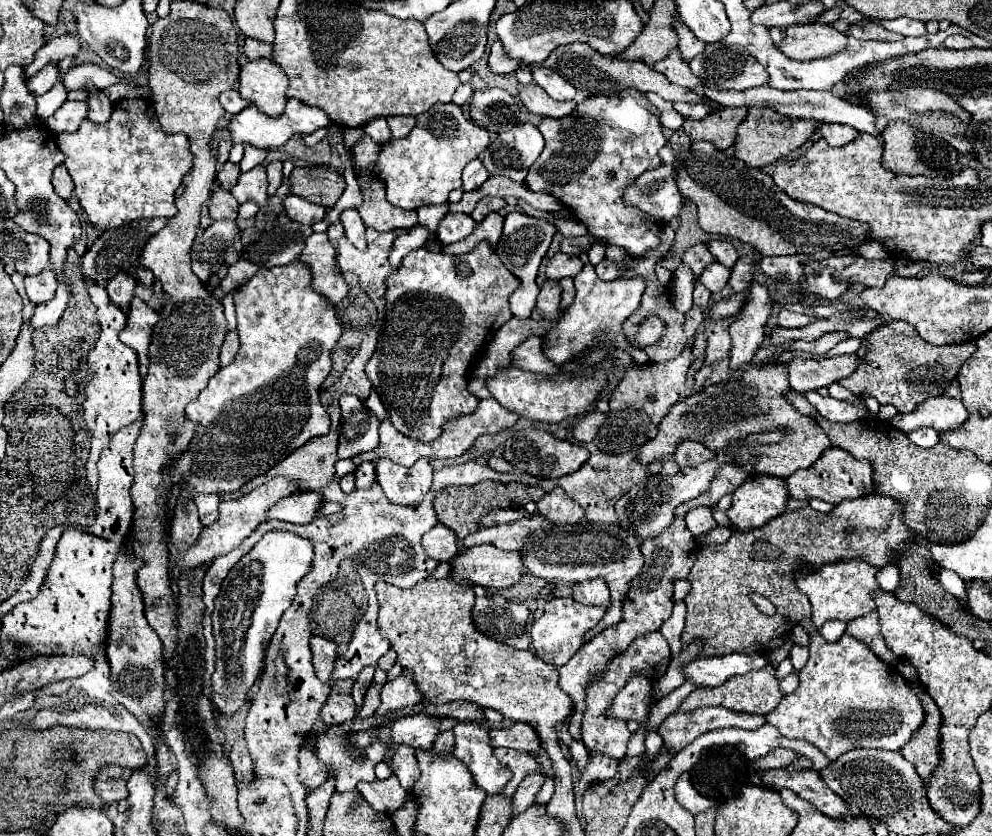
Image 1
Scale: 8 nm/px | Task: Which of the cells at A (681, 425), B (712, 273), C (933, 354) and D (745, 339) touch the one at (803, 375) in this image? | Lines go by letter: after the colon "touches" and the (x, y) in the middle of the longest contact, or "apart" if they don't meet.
A: touches (787, 376)
B: apart
C: touches (854, 370)
D: apart

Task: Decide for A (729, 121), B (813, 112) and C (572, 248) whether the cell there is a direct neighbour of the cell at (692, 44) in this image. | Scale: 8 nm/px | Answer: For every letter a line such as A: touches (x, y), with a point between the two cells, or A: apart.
A: apart
B: apart
C: apart

